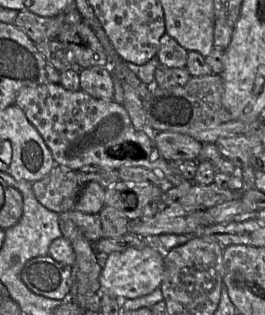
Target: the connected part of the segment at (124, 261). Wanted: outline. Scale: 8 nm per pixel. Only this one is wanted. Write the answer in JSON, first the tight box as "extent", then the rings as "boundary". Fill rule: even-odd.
{"extent":[101,244,164,299],"boundary":[[[148,244],[143,248],[129,248],[121,252],[112,252],[101,256],[101,290],[122,299],[135,299],[152,293],[160,288],[164,276],[163,250]]]}

